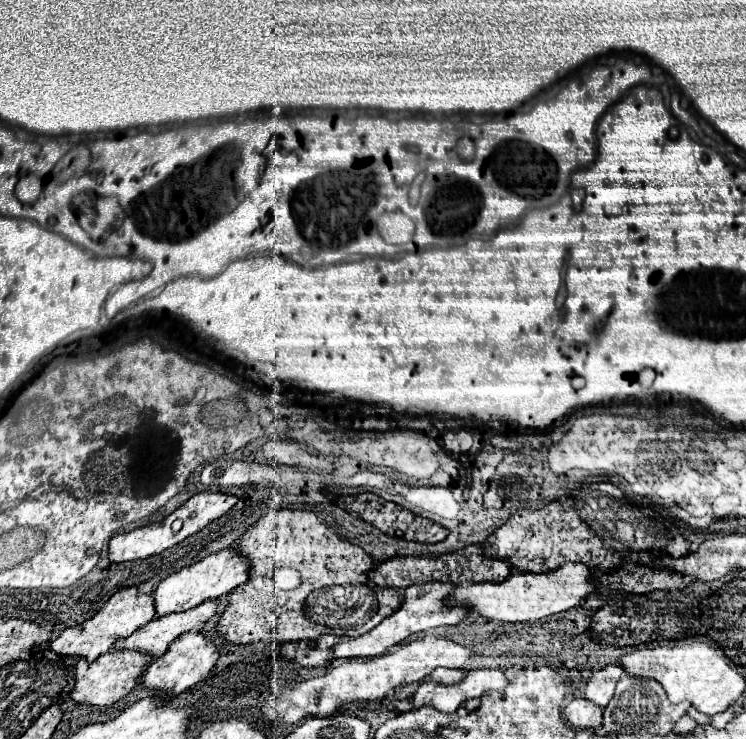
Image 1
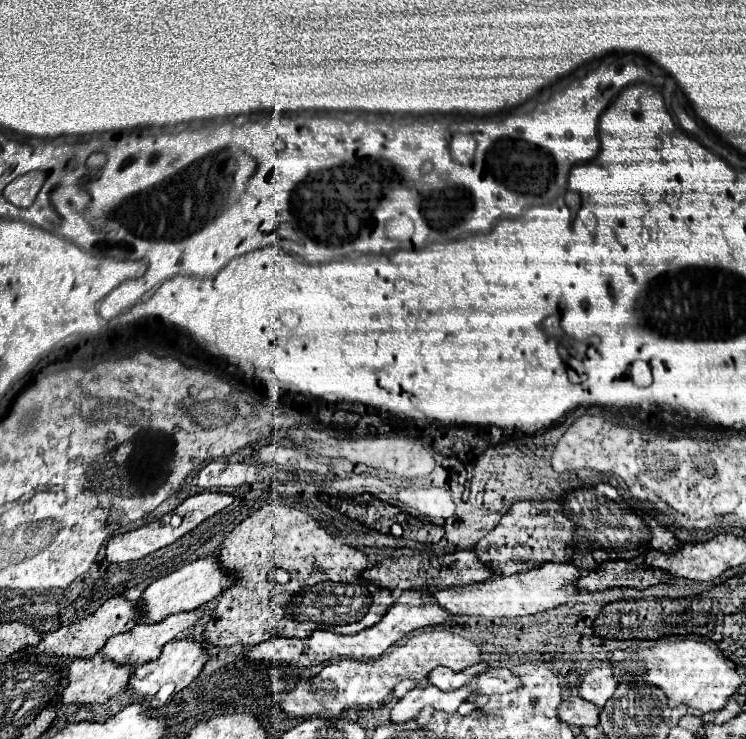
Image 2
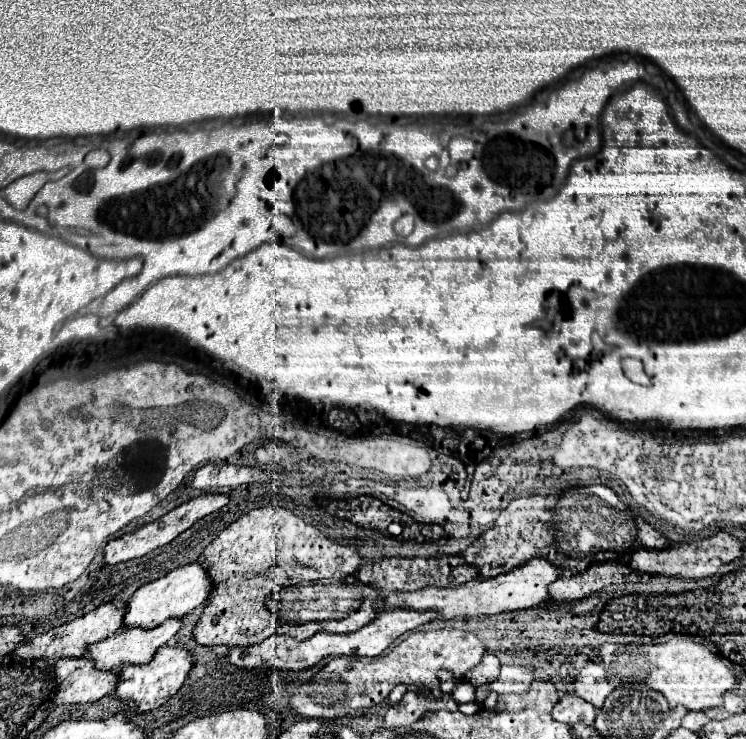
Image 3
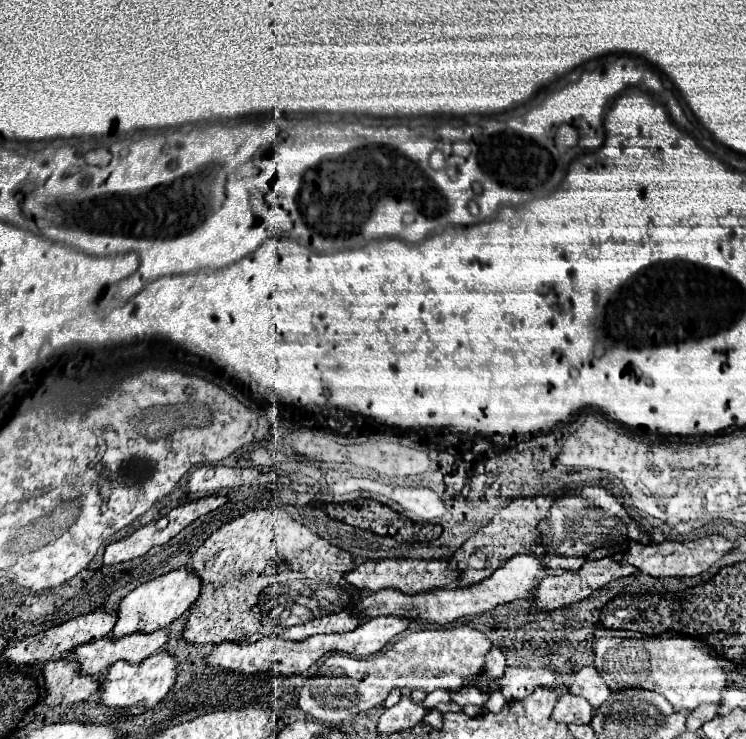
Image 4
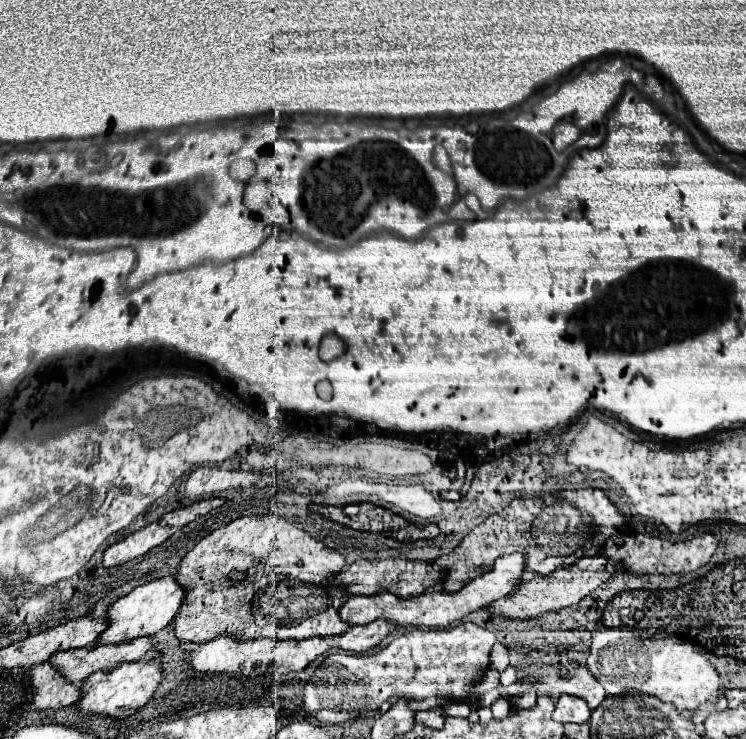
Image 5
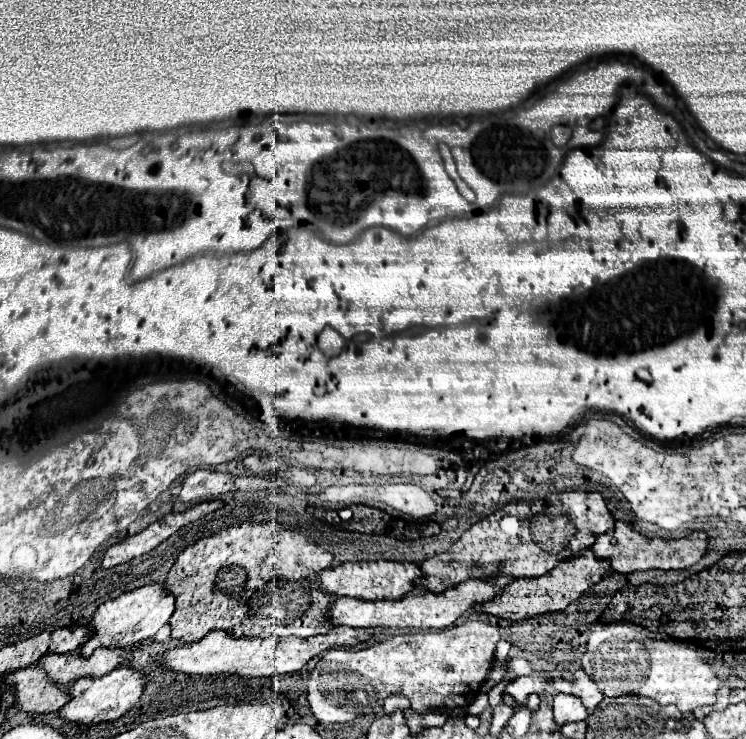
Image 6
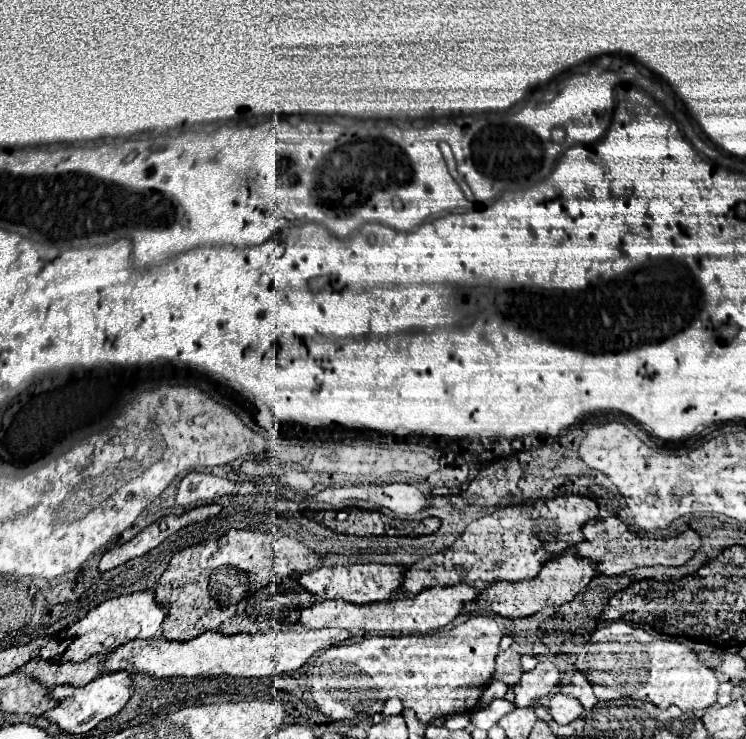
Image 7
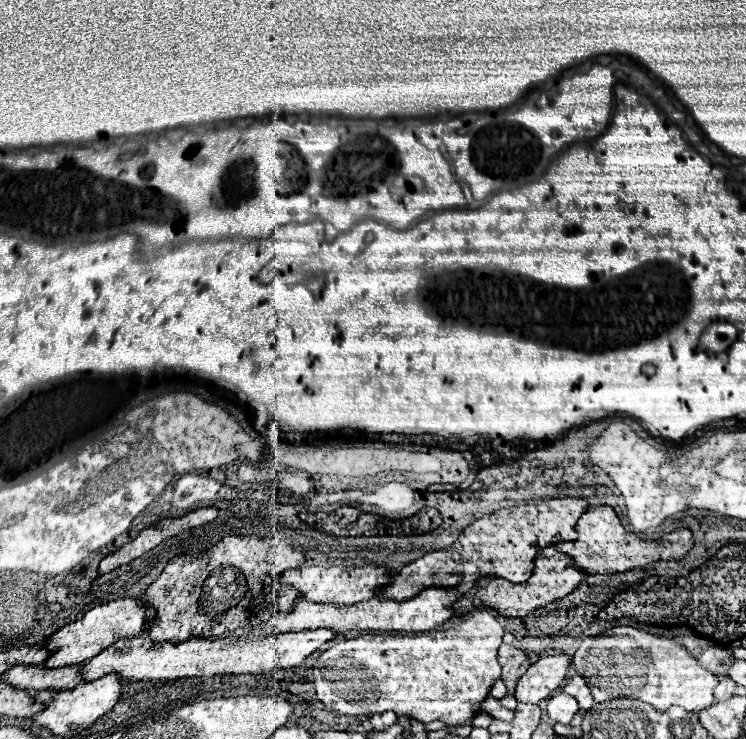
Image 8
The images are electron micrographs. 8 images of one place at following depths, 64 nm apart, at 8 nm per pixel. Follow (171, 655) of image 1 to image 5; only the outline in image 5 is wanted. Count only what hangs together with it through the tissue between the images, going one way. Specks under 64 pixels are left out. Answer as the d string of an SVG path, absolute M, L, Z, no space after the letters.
M148 660L144 664L142 662L118 664L116 668L108 672L96 672L82 682L80 700L74 704L74 710L82 714L126 718L152 698L152 692L158 688L160 680L162 680L162 670L160 670L158 660Z

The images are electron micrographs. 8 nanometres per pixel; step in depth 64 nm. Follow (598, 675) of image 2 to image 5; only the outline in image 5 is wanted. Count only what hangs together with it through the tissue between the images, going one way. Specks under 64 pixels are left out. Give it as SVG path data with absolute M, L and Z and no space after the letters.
M580 668L572 678L570 678L570 684L566 688L566 692L582 698L590 710L594 710L604 698L606 698L606 692L604 688L596 682L596 678L586 670L586 668Z

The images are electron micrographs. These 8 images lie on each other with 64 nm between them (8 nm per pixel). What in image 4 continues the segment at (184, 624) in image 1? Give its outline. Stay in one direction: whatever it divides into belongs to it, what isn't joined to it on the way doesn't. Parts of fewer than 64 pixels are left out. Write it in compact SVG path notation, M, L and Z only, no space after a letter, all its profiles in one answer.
M168 628L156 630L152 634L132 634L120 640L112 638L102 638L92 644L82 644L74 648L68 656L68 660L74 660L80 664L80 674L100 674L104 668L118 660L126 660L130 664L140 664L144 658L148 658L152 652L158 652L166 638L168 638Z

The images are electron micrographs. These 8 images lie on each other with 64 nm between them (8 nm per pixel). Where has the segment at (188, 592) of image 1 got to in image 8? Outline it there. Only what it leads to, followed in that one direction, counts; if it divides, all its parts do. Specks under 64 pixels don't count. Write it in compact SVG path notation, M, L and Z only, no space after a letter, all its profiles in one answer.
M124 598L124 600L116 600L112 604L100 604L92 610L88 610L82 620L76 620L72 624L66 624L64 628L60 628L58 632L54 632L44 646L50 650L50 656L46 658L46 662L42 664L44 668L62 668L62 666L76 666L82 664L86 660L90 660L92 656L96 656L98 652L102 652L104 648L112 646L114 642L118 642L120 638L132 638L132 636L140 636L144 632L144 620L154 616L154 610L146 608L140 600L134 598Z

